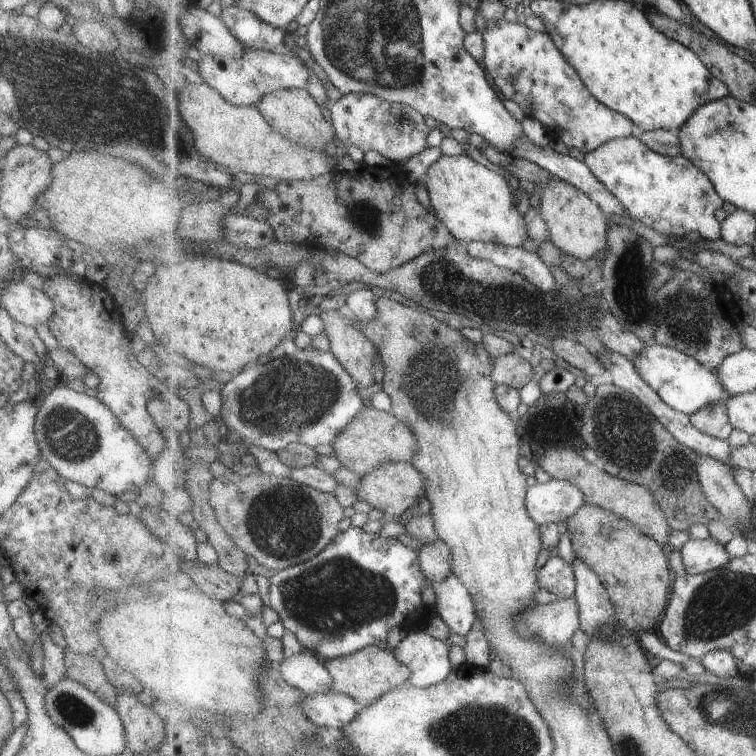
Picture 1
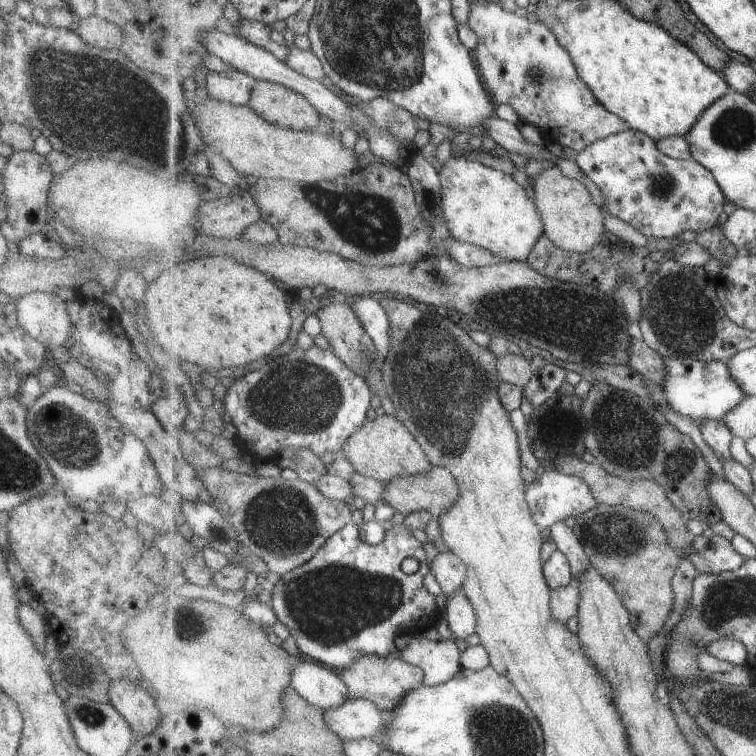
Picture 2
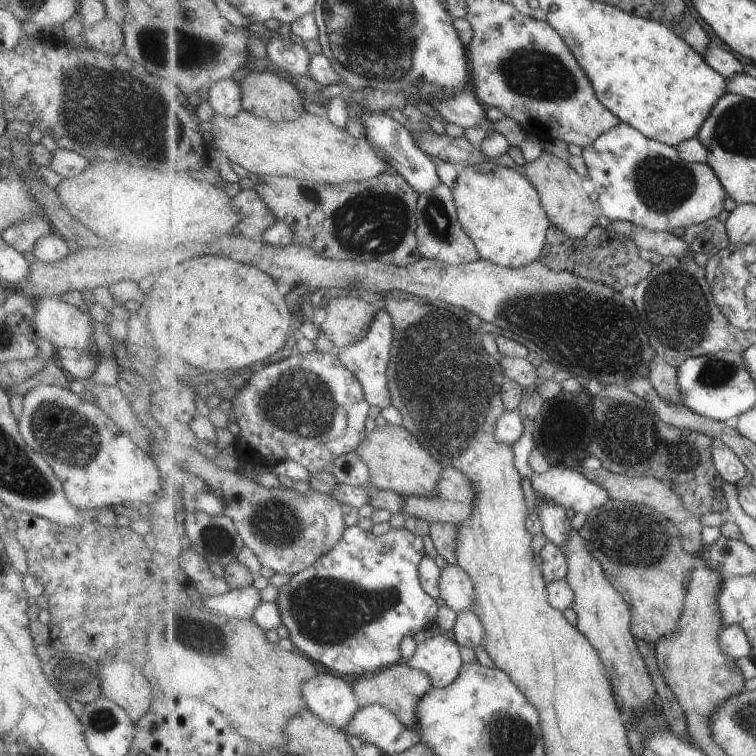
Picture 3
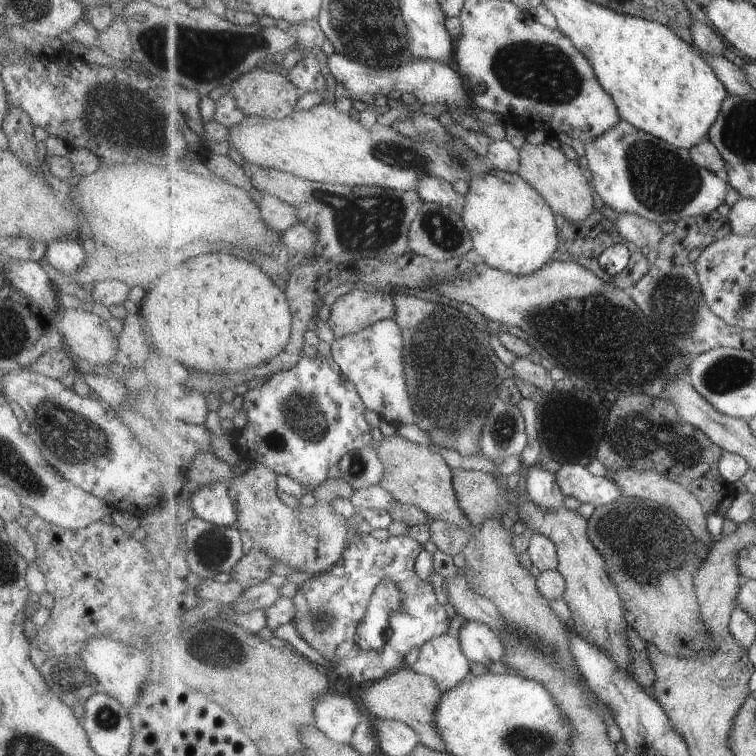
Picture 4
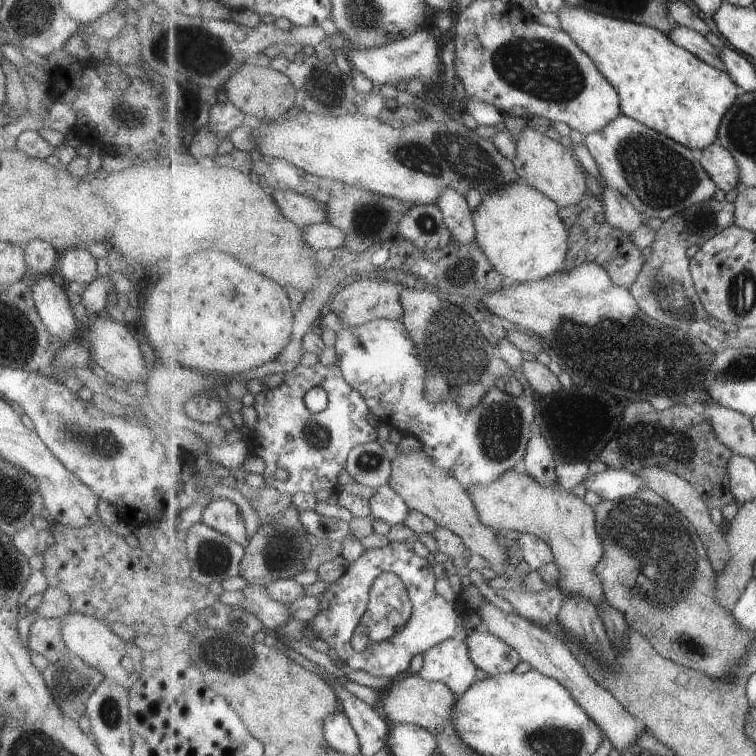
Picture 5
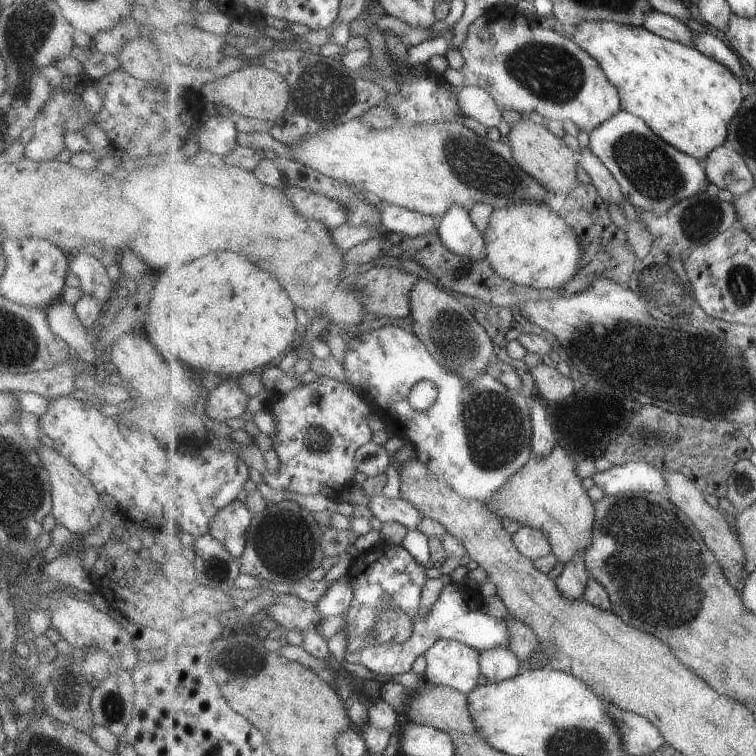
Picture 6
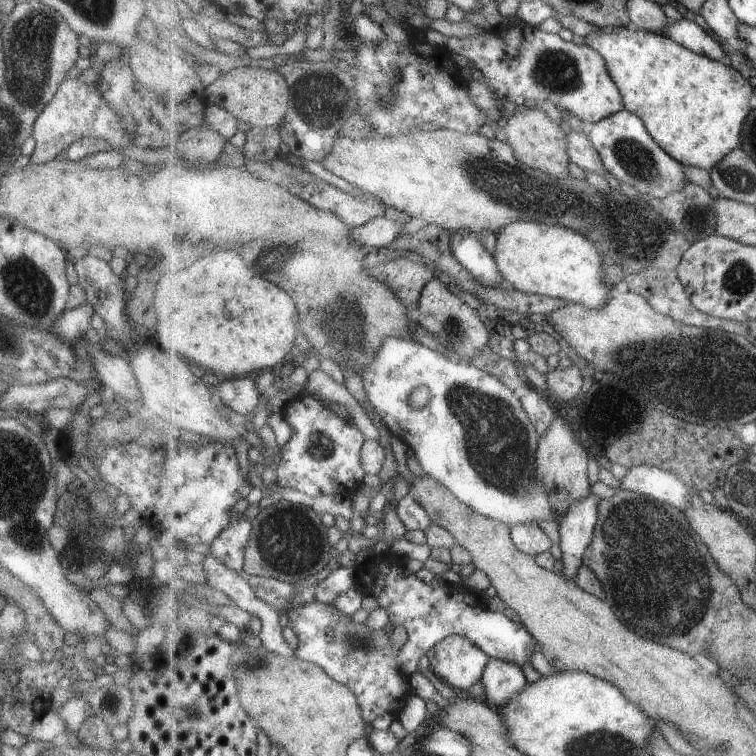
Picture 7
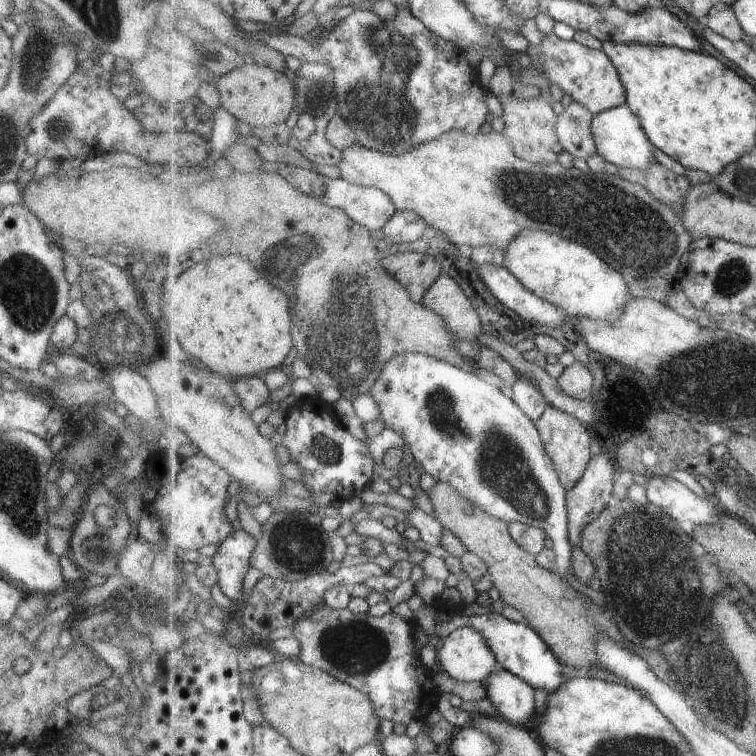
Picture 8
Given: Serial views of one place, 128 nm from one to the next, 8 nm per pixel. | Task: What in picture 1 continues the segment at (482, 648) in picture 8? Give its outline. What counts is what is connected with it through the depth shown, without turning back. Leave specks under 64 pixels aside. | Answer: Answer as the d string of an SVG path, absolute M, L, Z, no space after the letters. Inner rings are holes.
M409 631L393 650L398 659L411 668L408 681L413 686L427 688L443 682L453 672L445 640L429 636L425 631Z

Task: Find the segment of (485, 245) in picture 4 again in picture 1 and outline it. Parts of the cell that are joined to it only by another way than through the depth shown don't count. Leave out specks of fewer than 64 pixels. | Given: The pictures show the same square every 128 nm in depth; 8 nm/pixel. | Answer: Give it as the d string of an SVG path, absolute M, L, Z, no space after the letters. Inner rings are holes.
M442 155L426 170L425 186L438 217L461 243L493 242L521 247L529 238L527 220L517 206L517 196L503 174L481 166L471 156Z

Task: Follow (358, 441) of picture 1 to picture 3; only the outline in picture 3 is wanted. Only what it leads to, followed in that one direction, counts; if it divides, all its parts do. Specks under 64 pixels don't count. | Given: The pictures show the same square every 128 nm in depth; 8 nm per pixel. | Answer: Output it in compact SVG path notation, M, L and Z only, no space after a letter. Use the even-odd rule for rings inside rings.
M403 425L376 426L367 434L356 453L369 464L371 484L376 489L398 492L403 496L439 496L439 478L444 466Z

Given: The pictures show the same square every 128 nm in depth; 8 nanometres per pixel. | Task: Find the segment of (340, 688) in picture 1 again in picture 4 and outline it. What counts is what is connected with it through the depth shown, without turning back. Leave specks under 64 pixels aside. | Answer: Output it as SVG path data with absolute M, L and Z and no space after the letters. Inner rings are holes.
M406 666L398 672L393 672L384 680L371 684L363 693L357 692L357 694L362 707L371 716L405 722L419 734L420 742L424 746L441 753L448 753L448 745L436 724L439 704L445 693L442 692L439 684L433 678L418 674L414 672L413 668Z

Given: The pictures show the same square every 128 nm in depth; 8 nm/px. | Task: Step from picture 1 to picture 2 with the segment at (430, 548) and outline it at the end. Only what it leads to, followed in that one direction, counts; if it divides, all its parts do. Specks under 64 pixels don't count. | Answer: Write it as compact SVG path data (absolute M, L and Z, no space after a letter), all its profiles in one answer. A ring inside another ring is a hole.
M453 550L440 552L431 562L431 571L446 596L453 596L463 590L463 582L467 578L467 565Z

